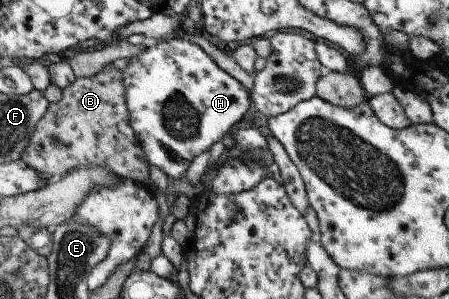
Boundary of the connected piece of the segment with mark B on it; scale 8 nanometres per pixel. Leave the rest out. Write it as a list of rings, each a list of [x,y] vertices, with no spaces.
[[[111,63],[91,77],[76,78],[68,86],[69,97],[50,103],[19,160],[47,183],[76,168],[102,166],[136,184],[152,186],[148,181],[150,164],[129,123],[122,71]]]

